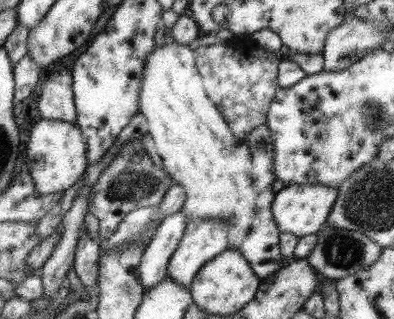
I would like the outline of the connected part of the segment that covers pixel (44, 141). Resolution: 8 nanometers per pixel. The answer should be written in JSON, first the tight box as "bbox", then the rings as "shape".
{"bbox":[24,118,86,195],"shape":[[[41,118],[33,125],[26,148],[24,169],[28,173],[37,195],[51,195],[69,189],[86,169],[83,136],[74,123]]]}

